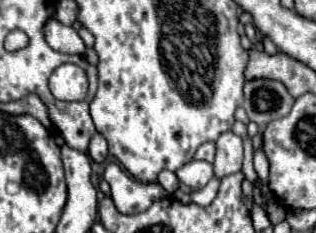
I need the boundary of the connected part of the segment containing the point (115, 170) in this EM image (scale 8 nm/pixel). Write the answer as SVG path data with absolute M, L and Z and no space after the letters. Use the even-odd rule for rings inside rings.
M115 163L107 165L103 179L111 185L111 199L119 213L133 215L149 209L149 205L163 197L173 197L161 185L155 185L155 191L147 191L145 183L131 181L131 177Z

